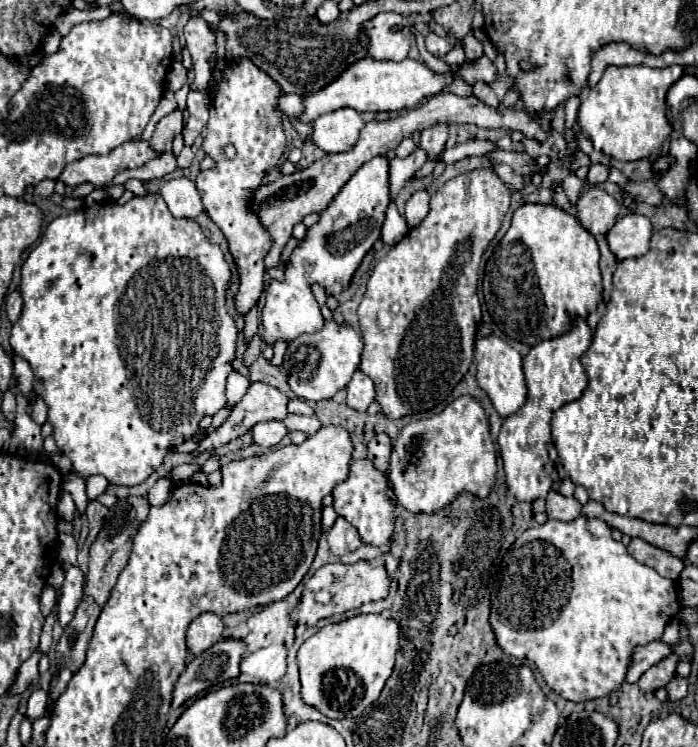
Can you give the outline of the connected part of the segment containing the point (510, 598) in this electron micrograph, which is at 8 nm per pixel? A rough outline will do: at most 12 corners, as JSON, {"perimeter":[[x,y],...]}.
{"perimeter":[[604,520],[510,548],[496,644],[564,700],[616,692],[680,612]]}

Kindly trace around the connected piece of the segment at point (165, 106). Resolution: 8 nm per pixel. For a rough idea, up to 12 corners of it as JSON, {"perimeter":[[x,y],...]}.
{"perimeter":[[166,90],[140,140],[148,140],[158,120],[176,108],[174,92]]}

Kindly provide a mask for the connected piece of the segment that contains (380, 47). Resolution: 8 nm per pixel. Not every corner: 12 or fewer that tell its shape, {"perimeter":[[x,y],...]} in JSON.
{"perimeter":[[380,12],[362,24],[368,56],[404,60],[410,22],[396,12]]}

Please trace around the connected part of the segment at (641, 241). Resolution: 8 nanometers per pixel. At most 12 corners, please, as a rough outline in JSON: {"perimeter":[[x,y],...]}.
{"perimeter":[[628,214],[608,232],[608,246],[618,260],[648,252],[652,224]]}

